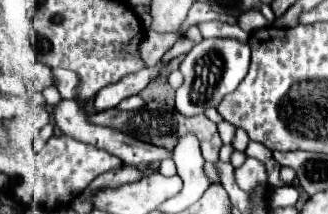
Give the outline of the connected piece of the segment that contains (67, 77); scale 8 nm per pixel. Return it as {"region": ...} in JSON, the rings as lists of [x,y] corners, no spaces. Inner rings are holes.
{"region":[[[53,69],[53,81],[55,81],[55,87],[59,89],[61,97],[63,99],[73,99],[75,97],[75,89],[79,85],[79,79],[73,71],[67,71],[67,69]]]}

